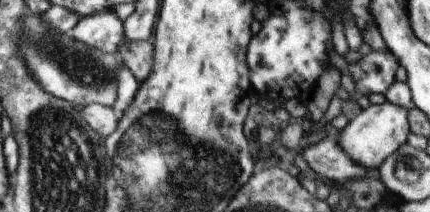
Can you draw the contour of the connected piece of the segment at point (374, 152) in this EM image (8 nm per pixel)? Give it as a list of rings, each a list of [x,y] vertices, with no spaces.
[[[386,102],[363,109],[361,114],[355,116],[355,119],[349,121],[346,127],[339,131],[337,143],[353,162],[365,166],[367,170],[378,171],[391,154],[395,154],[401,146],[408,143],[410,133],[408,110]]]

